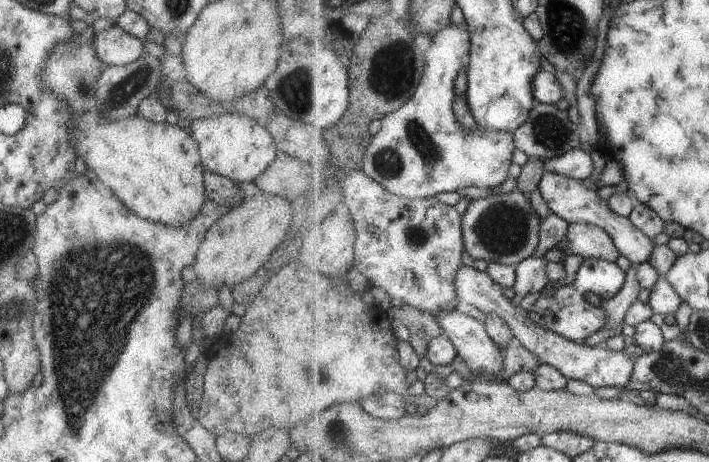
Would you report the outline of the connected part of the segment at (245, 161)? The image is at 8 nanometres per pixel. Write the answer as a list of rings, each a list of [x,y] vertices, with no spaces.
[[[224,113],[193,120],[191,130],[192,138],[198,142],[204,168],[228,177],[237,184],[253,182],[279,153],[270,131],[257,120],[240,113]]]

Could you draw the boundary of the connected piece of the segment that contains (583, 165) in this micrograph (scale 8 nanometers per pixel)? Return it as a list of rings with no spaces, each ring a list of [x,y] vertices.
[[[574,149],[564,154],[564,156],[546,160],[547,172],[557,172],[566,176],[586,180],[592,176],[594,172],[594,160],[592,160],[592,152],[582,149]]]

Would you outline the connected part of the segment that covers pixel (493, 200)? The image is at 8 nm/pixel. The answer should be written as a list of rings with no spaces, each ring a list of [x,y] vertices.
[[[517,187],[509,193],[493,193],[486,198],[473,201],[463,215],[465,243],[467,252],[474,258],[483,258],[489,263],[497,262],[505,265],[519,265],[534,255],[540,246],[541,216],[536,212],[530,197]]]

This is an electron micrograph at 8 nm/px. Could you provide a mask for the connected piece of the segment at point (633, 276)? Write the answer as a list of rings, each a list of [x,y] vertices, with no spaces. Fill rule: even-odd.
[[[633,264],[628,273],[628,282],[624,288],[611,300],[605,303],[604,307],[609,312],[607,325],[614,327],[618,324],[625,324],[625,318],[630,310],[630,307],[638,300],[640,292],[642,292],[642,284],[639,281],[638,266]]]

